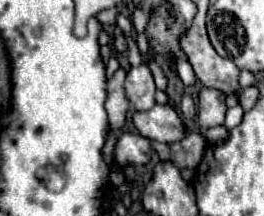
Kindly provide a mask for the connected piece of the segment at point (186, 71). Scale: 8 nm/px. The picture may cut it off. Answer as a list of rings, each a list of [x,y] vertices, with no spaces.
[[[178,60],[176,62],[176,70],[178,70],[178,76],[180,80],[186,84],[186,86],[194,86],[198,80],[196,80],[196,74],[192,72],[192,66],[186,62],[186,60]]]

